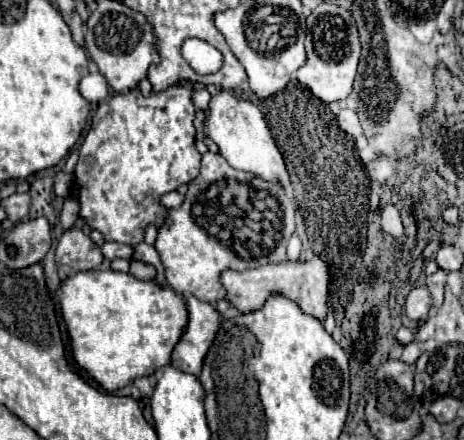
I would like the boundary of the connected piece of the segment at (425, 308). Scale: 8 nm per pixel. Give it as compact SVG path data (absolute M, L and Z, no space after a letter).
M418 286L418 288L412 288L408 298L406 298L406 316L412 318L412 320L422 320L428 316L430 308L432 308L432 296L430 296L430 290L428 286Z

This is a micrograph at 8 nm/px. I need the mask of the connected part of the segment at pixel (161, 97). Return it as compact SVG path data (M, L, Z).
M180 80L178 84L170 86L168 90L160 92L160 94L150 94L148 98L142 96L138 88L126 92L126 94L114 94L114 96L110 96L106 102L102 102L102 104L98 106L98 110L96 110L96 114L94 114L94 118L92 118L92 128L88 130L88 134L86 134L82 146L80 146L80 158L78 158L78 164L76 164L76 170L74 170L74 178L76 178L76 198L78 198L78 204L80 204L80 218L84 218L84 222L86 222L92 230L98 230L98 232L104 236L104 240L122 242L122 244L128 244L128 246L136 246L136 244L144 242L144 232L146 232L146 228L148 228L150 224L154 224L156 228L160 228L160 224L164 224L164 220L168 218L168 208L164 208L164 206L160 204L162 194L172 192L172 190L176 190L178 186L192 182L192 180L198 176L198 172L200 172L200 152L198 152L196 146L194 146L194 140L196 140L194 116L196 116L198 108L194 106L192 96L194 96L196 90L194 90L192 86L182 84L182 82L184 82L184 80Z

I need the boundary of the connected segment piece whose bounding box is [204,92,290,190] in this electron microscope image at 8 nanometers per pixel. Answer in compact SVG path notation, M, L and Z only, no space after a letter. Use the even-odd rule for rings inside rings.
M218 92L210 100L210 116L204 120L204 126L206 126L208 138L212 138L218 144L220 154L226 158L226 162L232 168L252 172L262 180L272 180L280 184L284 190L290 186L290 176L288 176L284 158L274 138L270 136L270 130L262 112L252 102L238 100L230 92Z

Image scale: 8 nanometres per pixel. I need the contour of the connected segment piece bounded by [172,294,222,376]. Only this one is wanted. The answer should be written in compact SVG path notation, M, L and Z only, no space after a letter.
M184 294L184 298L188 304L188 330L172 352L172 364L182 372L198 376L204 366L204 356L220 330L222 318L216 306L202 302L192 294Z

